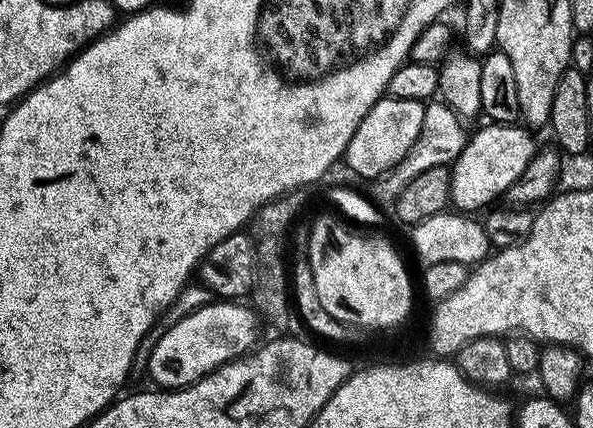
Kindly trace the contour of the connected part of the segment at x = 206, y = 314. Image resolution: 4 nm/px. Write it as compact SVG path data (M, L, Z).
M215 299L210 305L200 306L174 325L163 328L162 337L160 333L148 360L150 377L158 384L155 386L163 390L182 389L194 385L227 361L245 357L259 344L258 321L260 325L259 314L249 304Z

